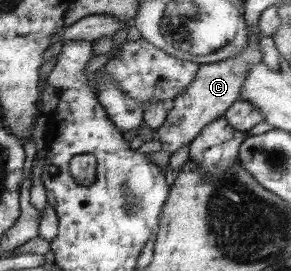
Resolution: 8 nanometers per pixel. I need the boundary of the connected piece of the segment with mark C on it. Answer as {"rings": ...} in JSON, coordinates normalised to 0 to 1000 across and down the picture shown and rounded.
{"rings":[[[859,100],[856,114],[863,170],[849,177],[849,192],[835,192],[828,207],[808,207],[794,221],[753,229],[753,236],[691,244],[663,306],[591,369],[595,402],[574,417],[567,450],[540,487],[540,509],[560,531],[560,554],[577,554],[591,568],[625,539],[643,539],[691,487],[694,472],[704,472],[749,428],[773,424],[780,406],[821,369],[863,232],[890,232],[900,221],[890,133],[863,114]]]}

